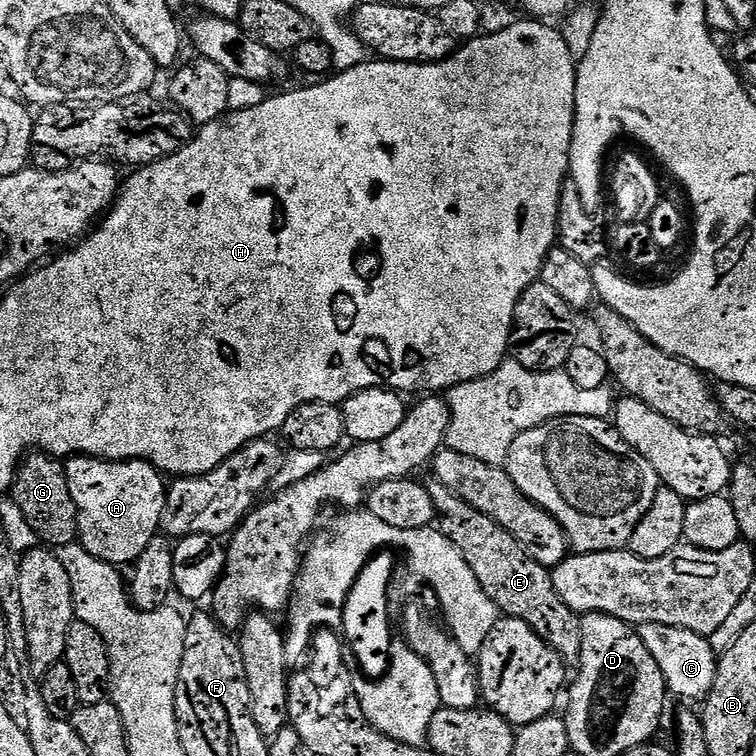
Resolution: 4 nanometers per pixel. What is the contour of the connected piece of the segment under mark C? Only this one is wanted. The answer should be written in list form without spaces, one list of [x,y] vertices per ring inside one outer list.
[[[646,623],[639,625],[638,635],[646,645],[646,650],[653,655],[662,670],[668,691],[673,697],[681,696],[684,702],[696,700],[702,702],[710,694],[719,664],[718,654],[713,650],[711,641],[696,631],[686,630],[662,623]]]

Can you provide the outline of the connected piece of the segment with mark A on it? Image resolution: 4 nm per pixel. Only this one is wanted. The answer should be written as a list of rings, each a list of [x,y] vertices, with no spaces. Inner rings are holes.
[[[74,456],[64,464],[64,477],[70,486],[70,498],[74,498],[74,506],[76,507],[76,531],[78,533],[78,542],[94,558],[104,563],[110,563],[115,566],[132,566],[136,559],[150,545],[150,540],[157,536],[161,531],[160,519],[164,513],[164,497],[166,495],[165,477],[158,471],[153,464],[148,464],[144,460],[100,460],[96,456]]]

